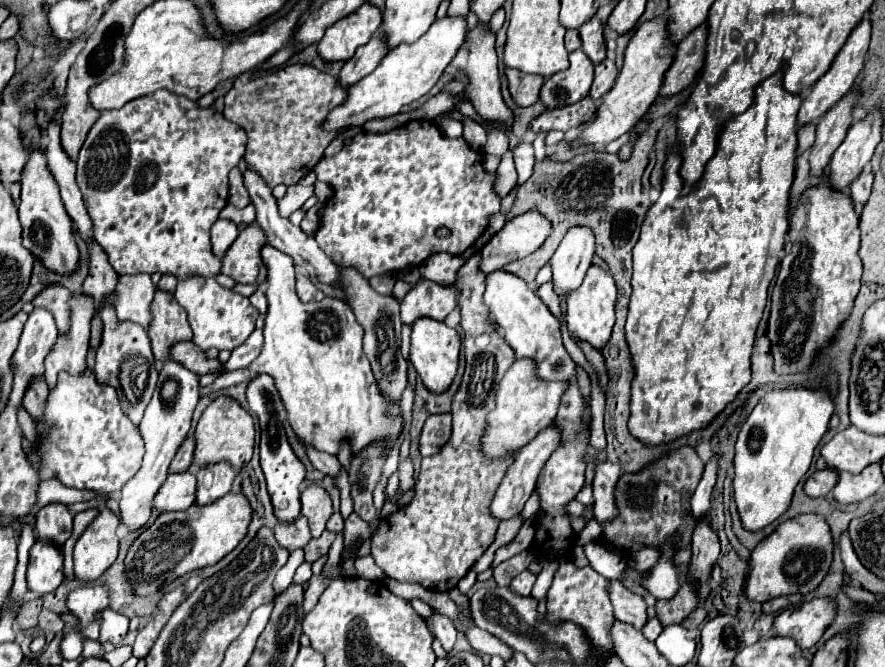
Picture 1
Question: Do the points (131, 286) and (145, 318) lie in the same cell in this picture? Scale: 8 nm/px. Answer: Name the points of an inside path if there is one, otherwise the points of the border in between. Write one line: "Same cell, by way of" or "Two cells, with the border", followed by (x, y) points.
Same cell, by way of (135, 302)

